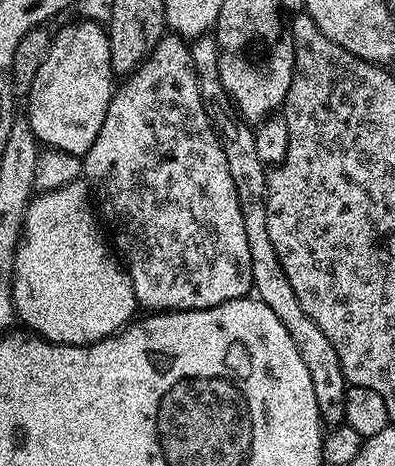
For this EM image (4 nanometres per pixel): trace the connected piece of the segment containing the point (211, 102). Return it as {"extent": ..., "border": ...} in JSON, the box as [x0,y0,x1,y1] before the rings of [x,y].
{"extent":[189,34,350,427],"border":[[[205,34],[193,39],[189,50],[199,78],[199,92],[203,98],[204,110],[220,135],[221,146],[226,152],[230,174],[234,179],[234,188],[238,192],[238,208],[242,208],[242,224],[246,228],[246,245],[250,247],[255,297],[264,302],[266,308],[270,308],[270,312],[274,312],[274,316],[282,320],[282,324],[286,324],[286,330],[290,332],[302,360],[306,360],[306,368],[310,368],[310,378],[314,380],[314,396],[318,399],[318,412],[321,419],[329,427],[339,426],[344,422],[346,394],[350,383],[344,377],[342,364],[338,360],[338,352],[334,352],[334,344],[326,336],[326,332],[322,332],[322,328],[318,328],[318,324],[314,324],[314,320],[306,316],[302,304],[298,304],[298,296],[294,296],[294,288],[282,268],[278,252],[274,252],[274,240],[270,240],[270,228],[266,220],[268,170],[258,156],[254,143],[255,131],[249,123],[239,120],[235,106],[225,90],[225,85],[222,84],[215,37]]]}

